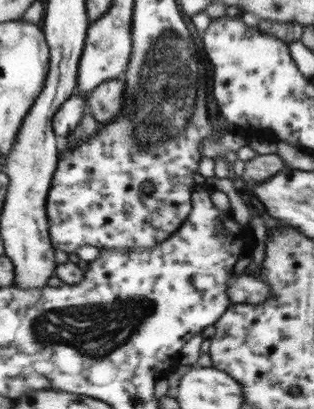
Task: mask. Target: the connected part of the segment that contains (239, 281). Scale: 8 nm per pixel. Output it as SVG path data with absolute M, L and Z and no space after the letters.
M241 274L231 276L227 282L227 297L234 303L258 304L271 296L271 290L260 279Z

